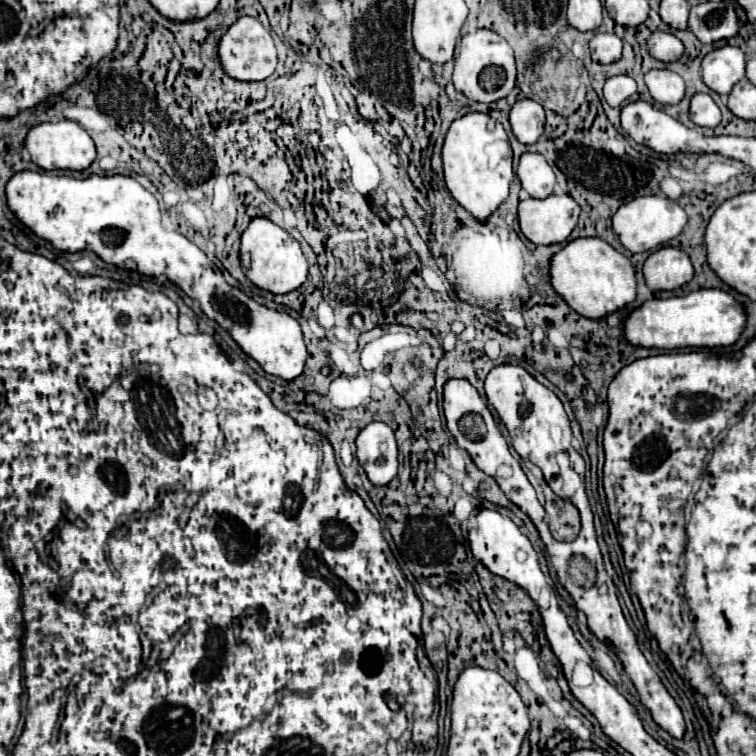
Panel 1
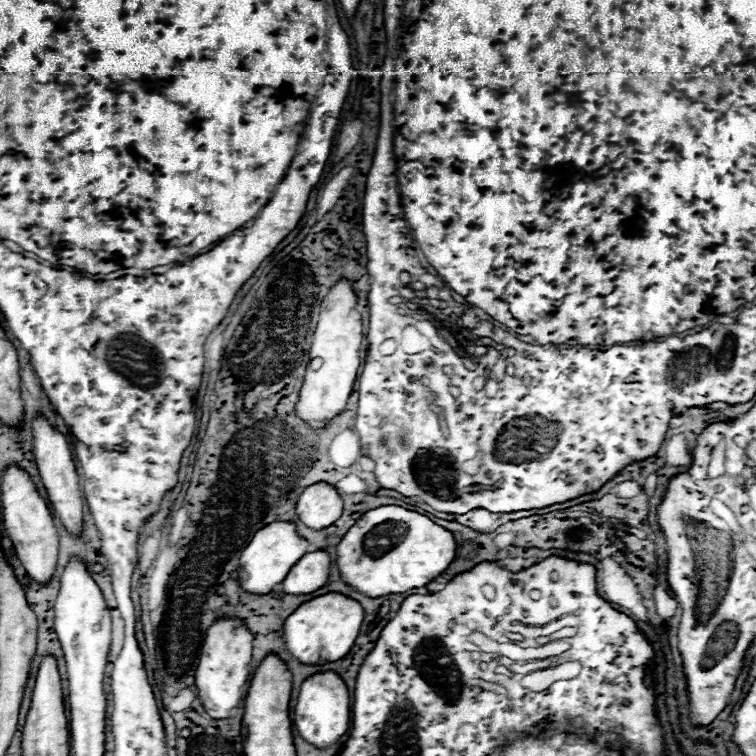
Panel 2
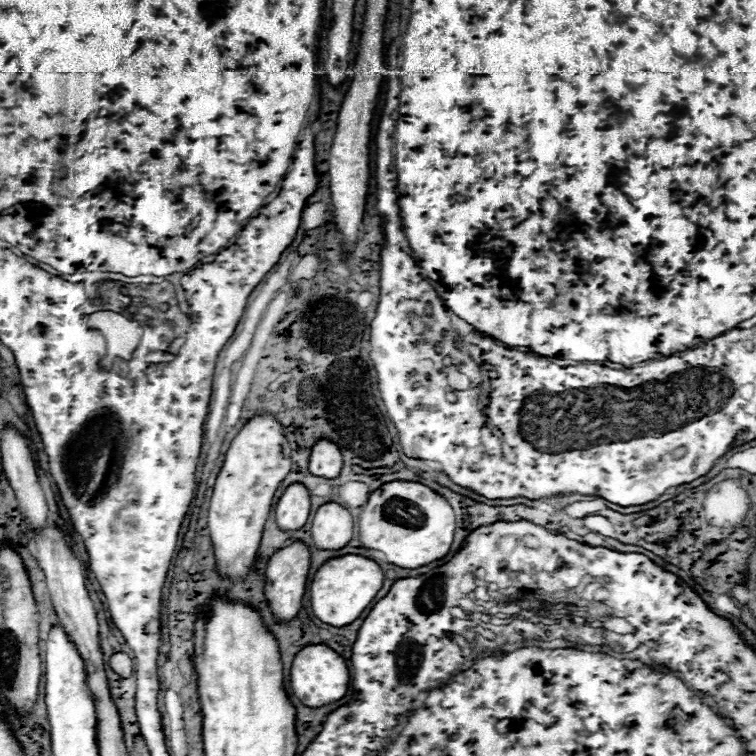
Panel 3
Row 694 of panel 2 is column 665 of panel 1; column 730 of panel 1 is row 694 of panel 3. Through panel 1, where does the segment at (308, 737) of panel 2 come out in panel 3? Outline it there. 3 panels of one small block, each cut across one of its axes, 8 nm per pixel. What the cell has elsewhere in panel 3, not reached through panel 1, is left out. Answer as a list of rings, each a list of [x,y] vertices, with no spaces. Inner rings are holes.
[[[310,644],[308,648],[302,648],[294,656],[292,670],[290,670],[290,684],[292,684],[294,694],[306,706],[318,708],[318,706],[340,700],[348,692],[350,672],[348,672],[346,660],[338,652],[332,652],[332,648],[328,648],[326,644]]]

